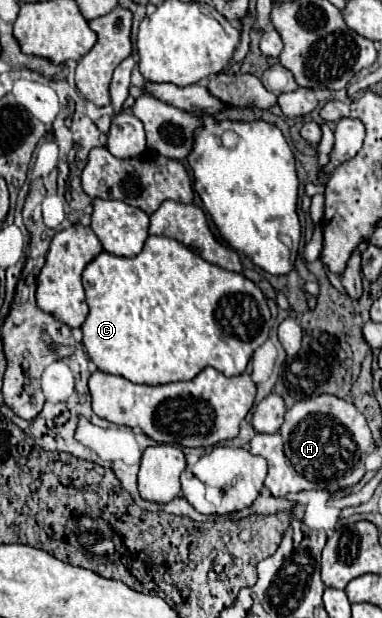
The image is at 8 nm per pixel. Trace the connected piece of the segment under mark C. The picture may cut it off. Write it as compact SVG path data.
M149 237L143 251L131 259L105 251L99 253L83 271L83 287L89 305L89 315L81 325L85 351L101 371L133 383L189 381L205 367L213 367L227 377L241 375L255 349L269 339L275 323L265 295L251 279L205 261L199 253L171 237Z

